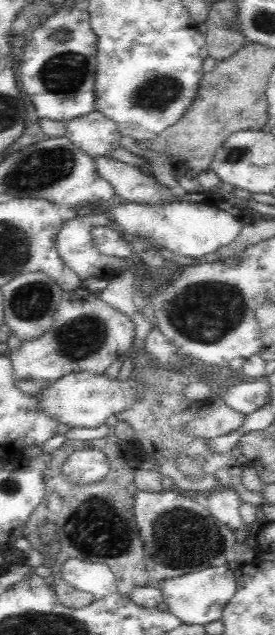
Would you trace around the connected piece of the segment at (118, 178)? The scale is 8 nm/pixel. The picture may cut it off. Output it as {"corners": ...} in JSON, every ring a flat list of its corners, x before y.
{"corners":[[109,156,95,157,94,166,100,178,114,188,115,195,129,202,155,204,172,200,158,193,158,182,140,167,127,165]]}

